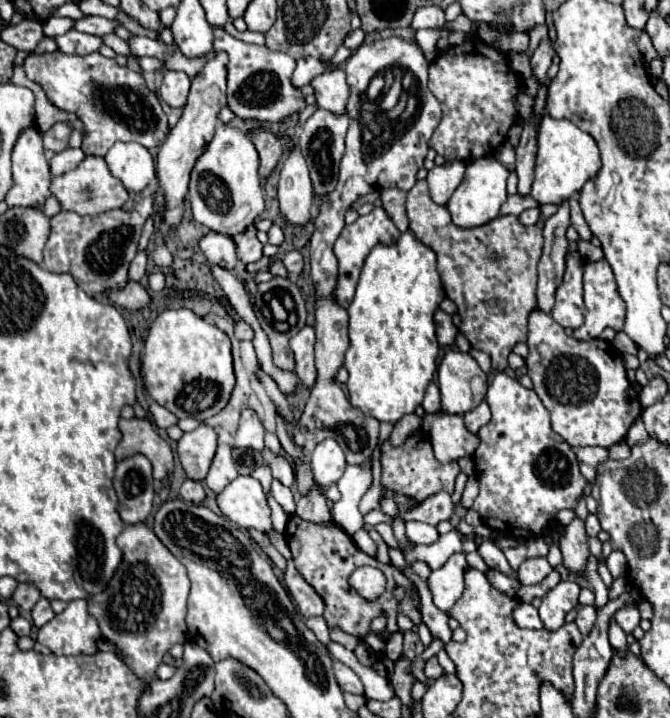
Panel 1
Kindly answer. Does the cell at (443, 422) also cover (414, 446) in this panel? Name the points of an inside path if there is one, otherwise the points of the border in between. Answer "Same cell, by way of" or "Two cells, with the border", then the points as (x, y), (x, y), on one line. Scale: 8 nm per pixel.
Two cells, with the border (424, 431), (425, 433), (427, 433), (429, 441), (431, 441), (435, 457), (441, 463), (450, 463), (451, 461), (457, 460)

